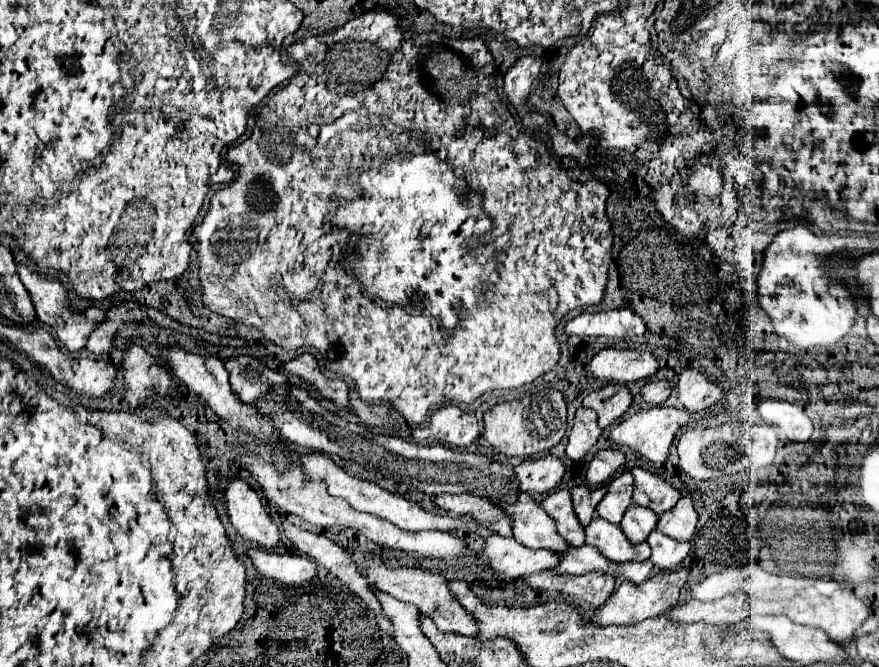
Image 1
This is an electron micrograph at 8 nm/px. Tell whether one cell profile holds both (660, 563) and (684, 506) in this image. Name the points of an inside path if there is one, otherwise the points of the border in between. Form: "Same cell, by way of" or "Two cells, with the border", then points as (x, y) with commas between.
Two cells, with the border (656, 530), (660, 531), (661, 533), (664, 533), (665, 535), (667, 535), (667, 537), (672, 537), (673, 539), (676, 539), (677, 541), (690, 542)

